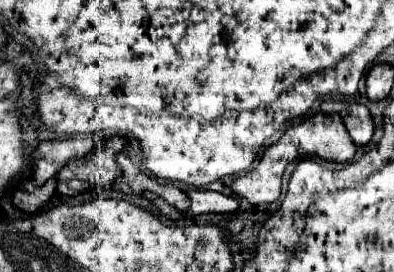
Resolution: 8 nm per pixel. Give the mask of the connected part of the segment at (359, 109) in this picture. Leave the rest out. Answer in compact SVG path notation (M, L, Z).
M322 103L324 111L338 111L350 137L356 145L366 145L372 139L374 123L366 105L362 103Z

